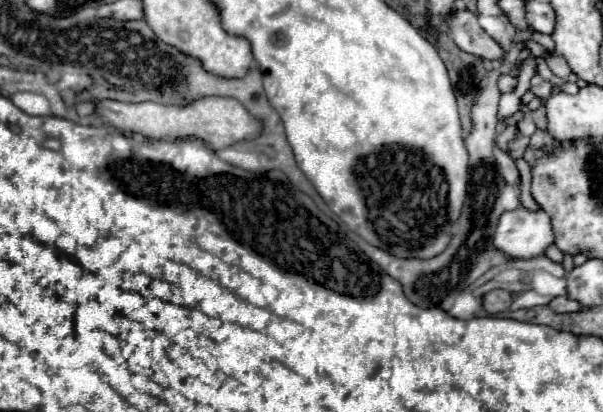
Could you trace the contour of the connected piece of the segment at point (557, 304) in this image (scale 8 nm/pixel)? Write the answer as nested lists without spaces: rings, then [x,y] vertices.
[[[557,296],[557,298],[553,298],[553,300],[549,302],[549,308],[551,308],[553,312],[579,312],[579,310],[581,310],[581,306],[577,306],[577,302],[569,300],[567,296]]]

